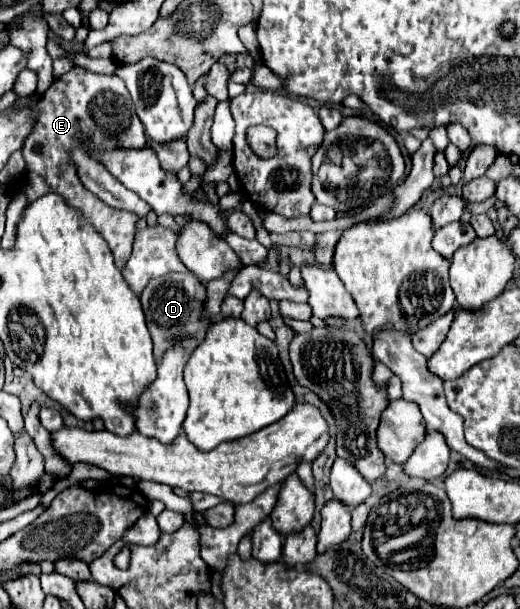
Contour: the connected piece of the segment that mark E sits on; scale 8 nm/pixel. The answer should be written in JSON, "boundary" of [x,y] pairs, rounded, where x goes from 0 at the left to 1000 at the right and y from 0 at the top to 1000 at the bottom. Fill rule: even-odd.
{"boundary":[[[146,107],[119,126],[104,130],[104,136],[69,169],[65,182],[65,212],[42,238],[50,281],[38,314],[50,320],[50,333],[62,333],[92,317],[112,317],[123,323],[131,340],[154,346],[158,356],[200,389],[219,419],[219,435],[235,442],[254,415],[258,369],[265,356],[250,346],[208,340],[158,304],[150,294],[150,274],[138,264],[138,245],[154,245],[162,251],[192,245],[192,251],[204,251],[219,245],[281,241],[277,209],[254,179],[254,163],[238,133],[231,133],[227,123],[188,123]]]}

